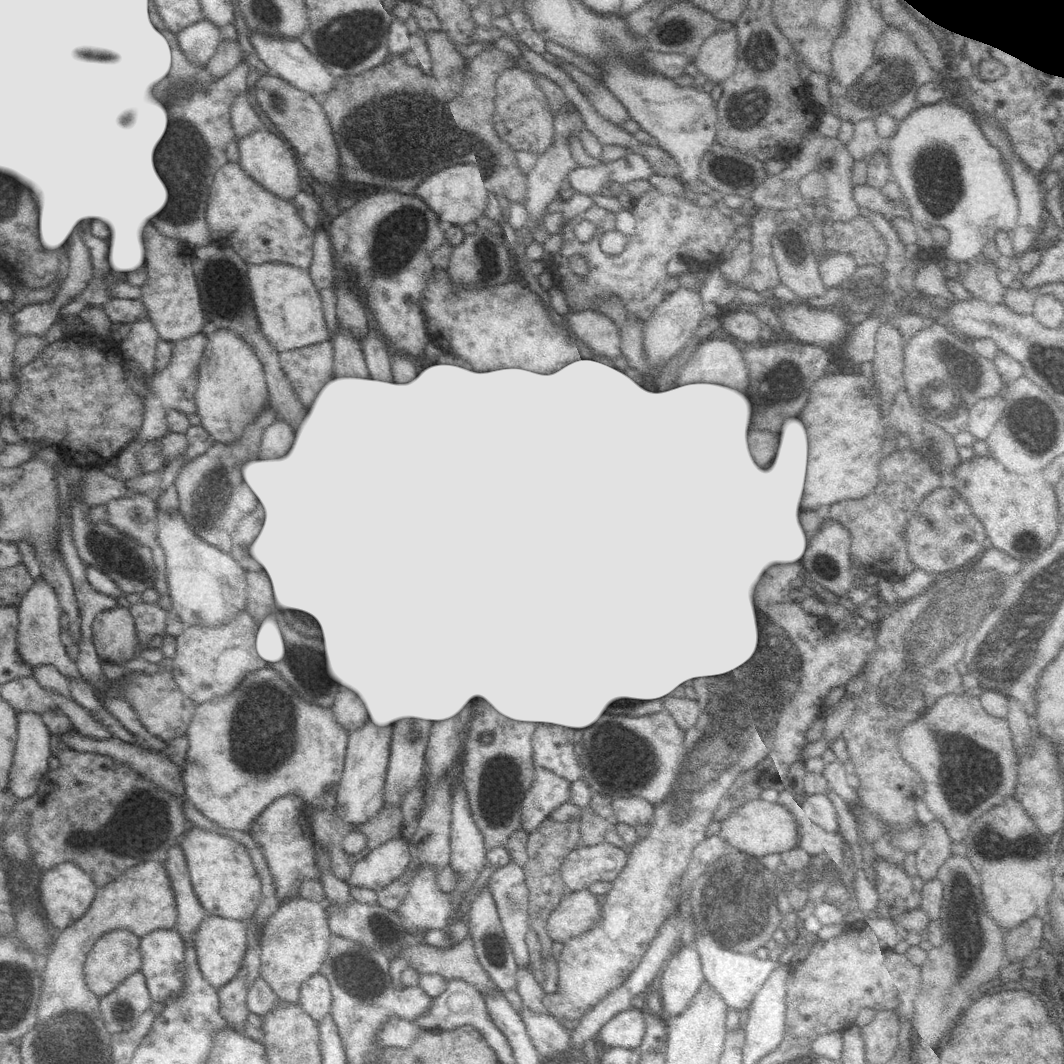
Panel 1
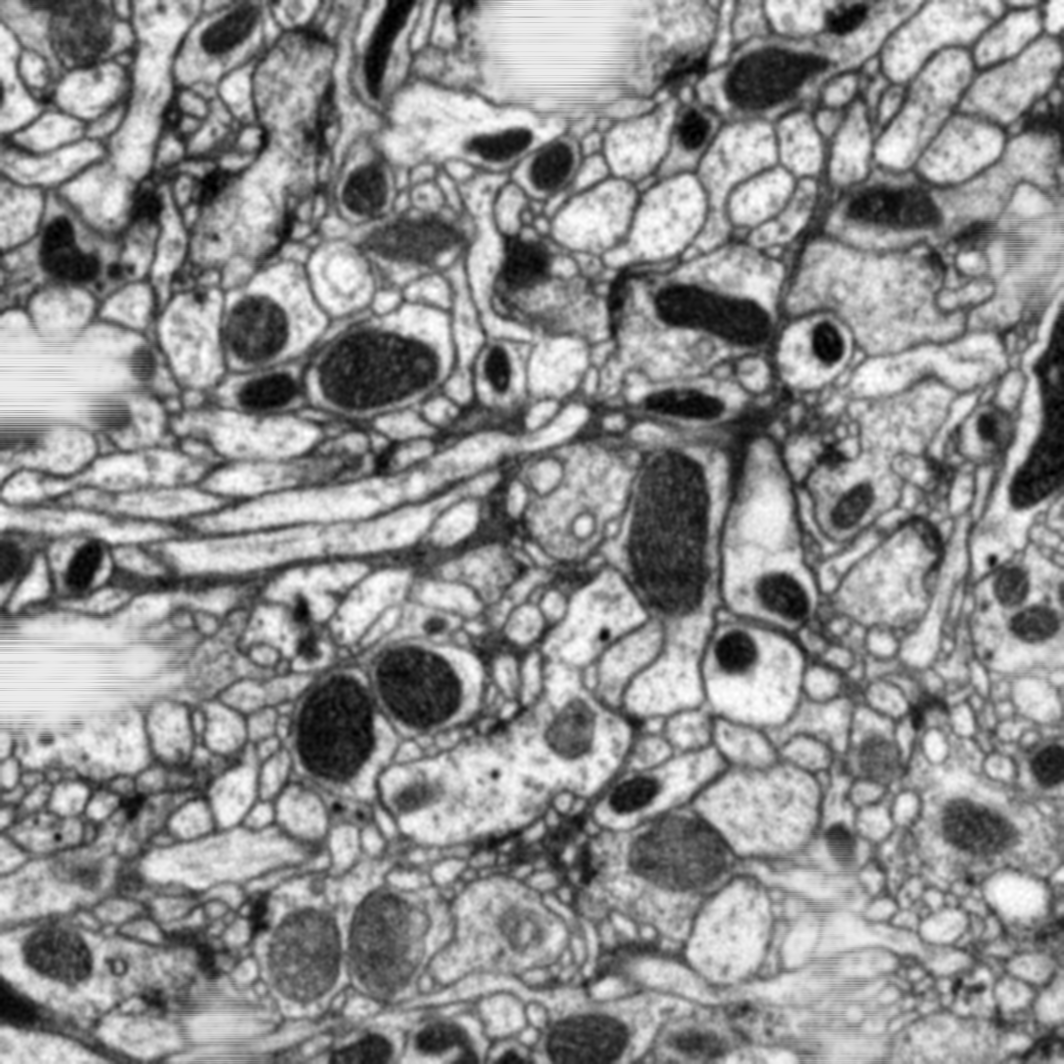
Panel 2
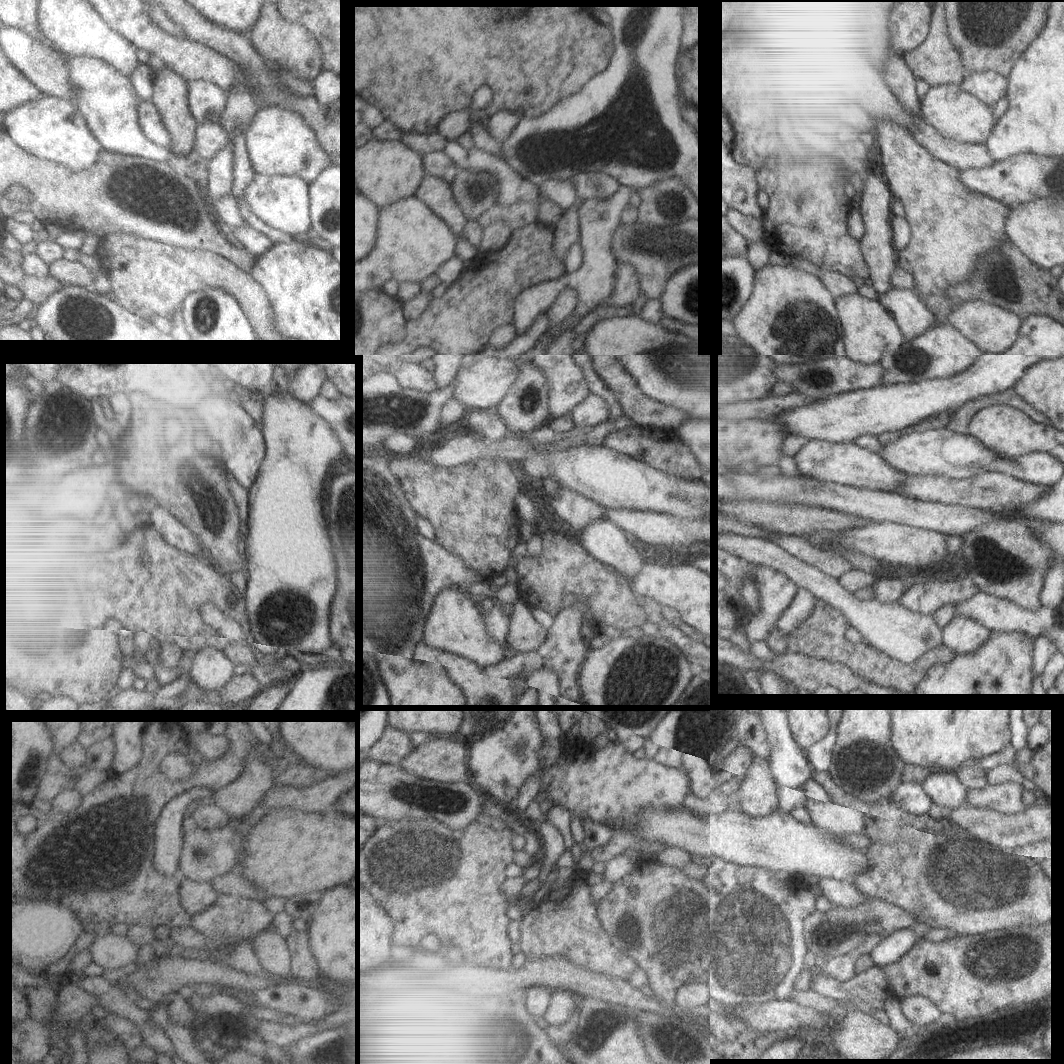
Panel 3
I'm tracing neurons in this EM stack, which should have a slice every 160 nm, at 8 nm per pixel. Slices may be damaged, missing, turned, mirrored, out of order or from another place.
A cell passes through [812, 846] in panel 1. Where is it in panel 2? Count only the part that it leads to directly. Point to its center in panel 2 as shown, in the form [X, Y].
[345, 841]

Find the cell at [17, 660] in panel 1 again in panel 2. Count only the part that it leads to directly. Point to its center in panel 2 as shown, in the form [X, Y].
[216, 43]

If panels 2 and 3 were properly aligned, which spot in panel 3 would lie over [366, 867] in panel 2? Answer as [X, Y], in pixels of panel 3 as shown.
[705, 861]

